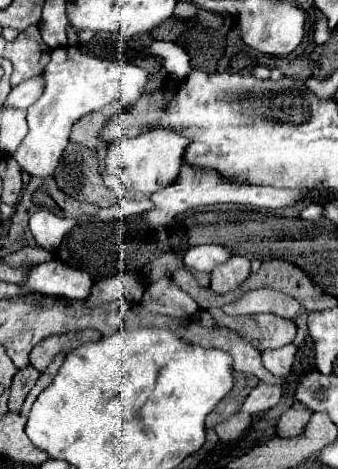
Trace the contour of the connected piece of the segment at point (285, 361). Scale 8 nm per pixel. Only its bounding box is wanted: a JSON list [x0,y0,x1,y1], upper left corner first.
[262,345,296,381]

